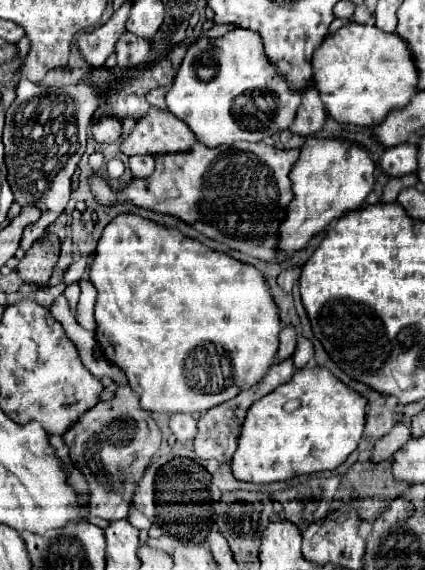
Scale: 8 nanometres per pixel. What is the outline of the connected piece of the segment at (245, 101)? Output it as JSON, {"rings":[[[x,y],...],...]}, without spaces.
{"rings":[[[235,28],[221,38],[201,36],[187,48],[173,86],[167,92],[167,110],[181,118],[199,142],[217,148],[235,142],[261,142],[275,132],[287,130],[305,92],[307,86],[293,88],[277,72],[265,54],[259,32]]]}

